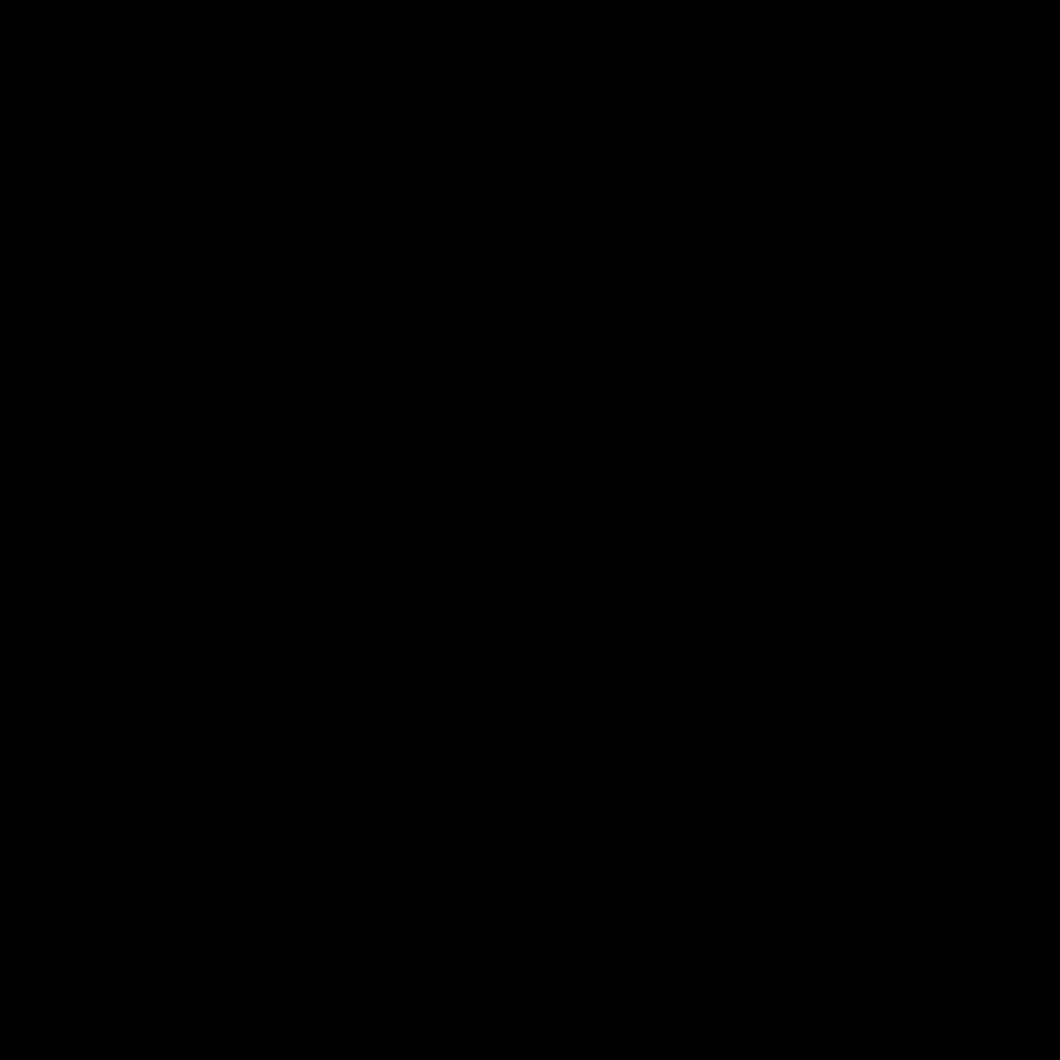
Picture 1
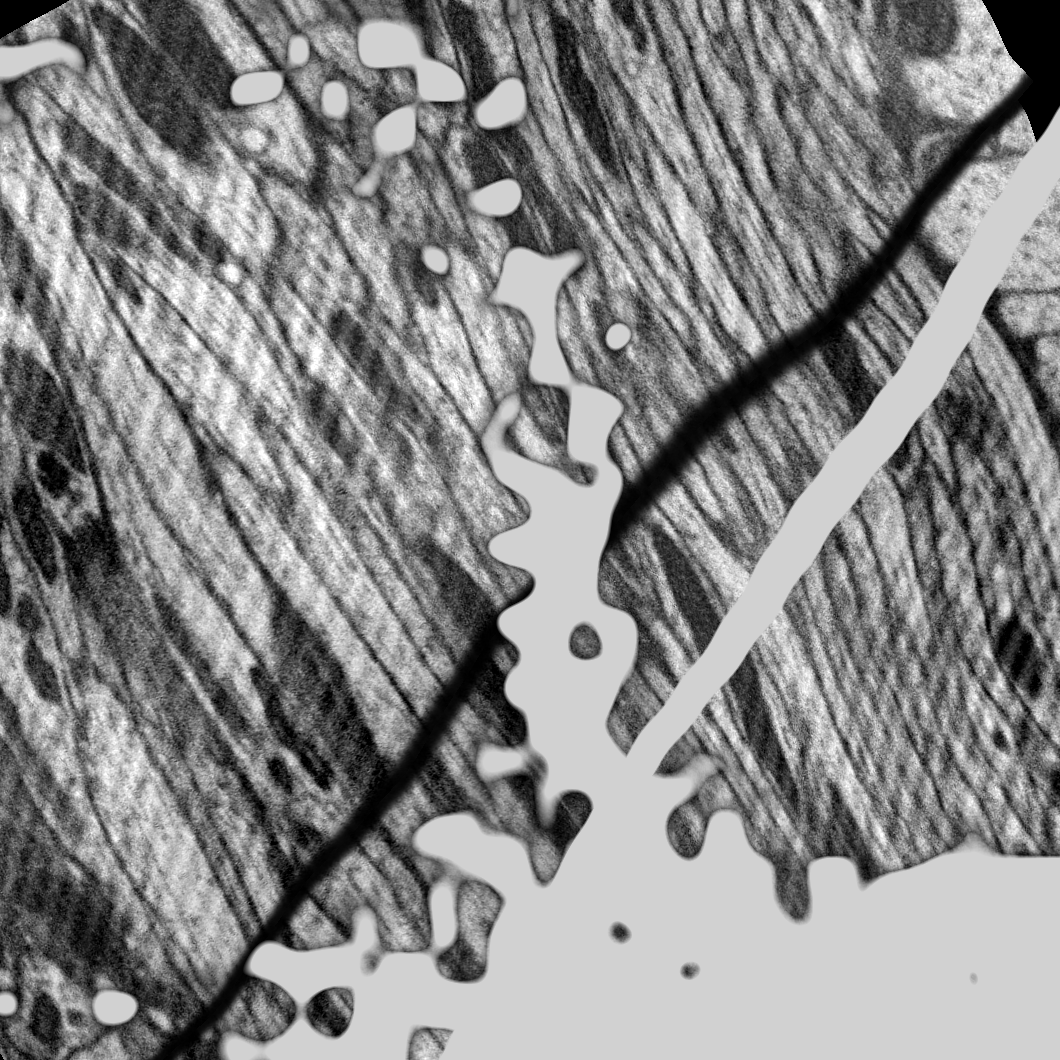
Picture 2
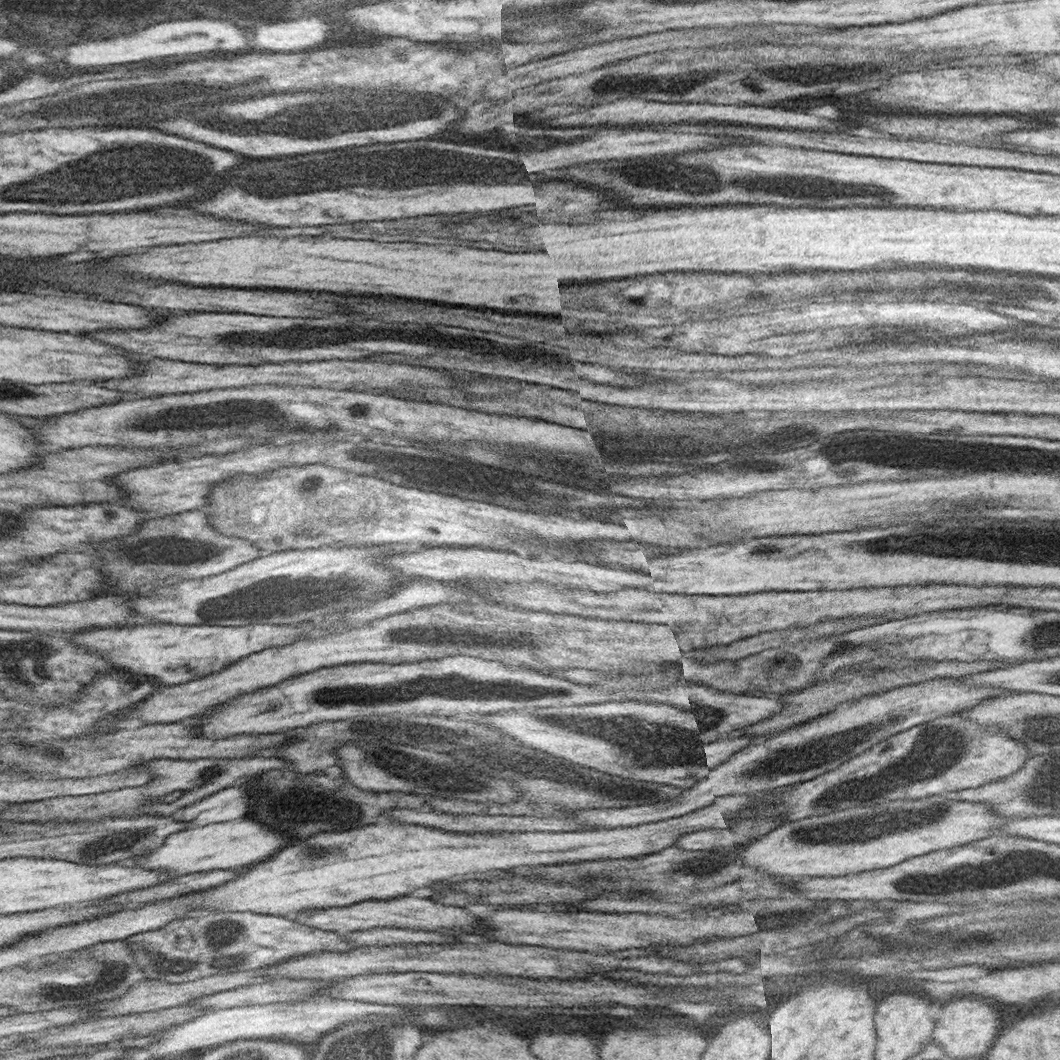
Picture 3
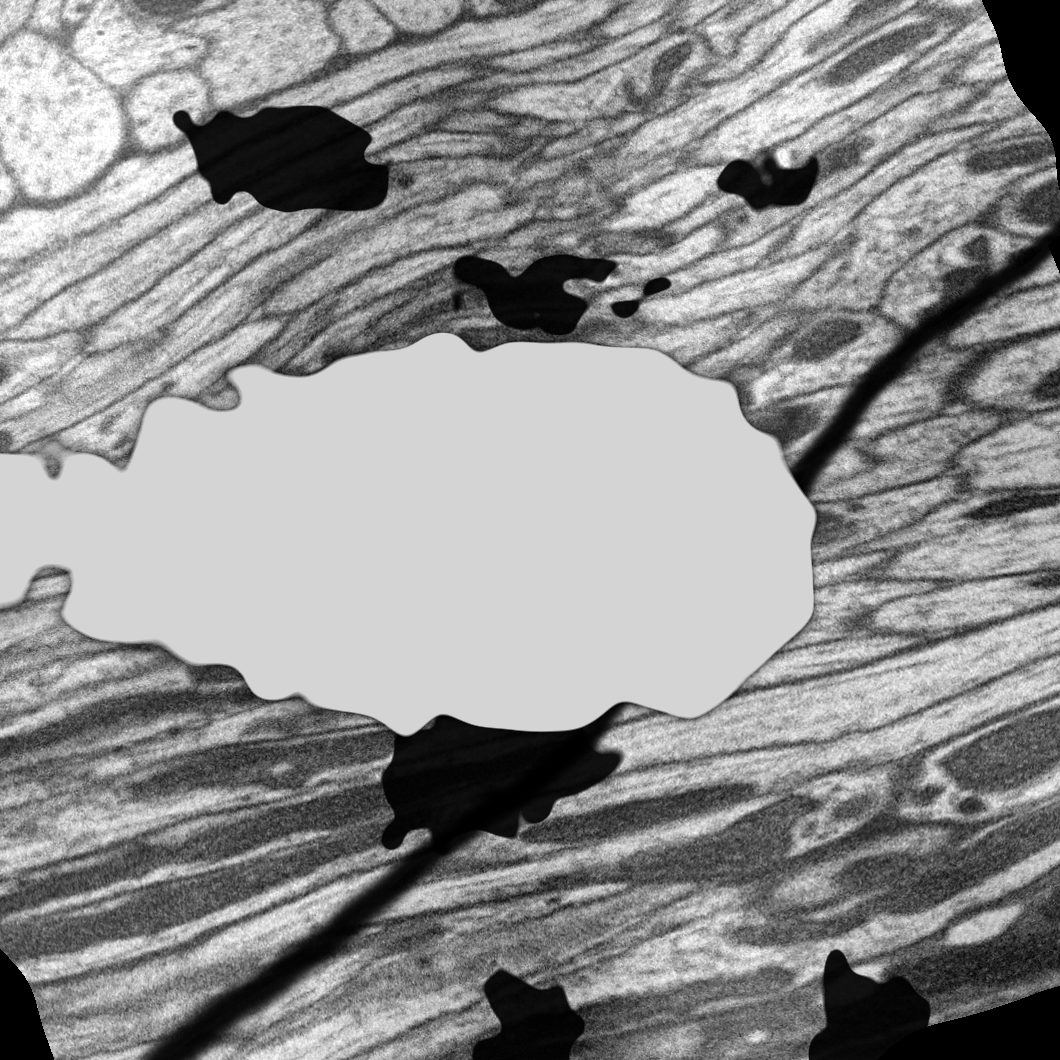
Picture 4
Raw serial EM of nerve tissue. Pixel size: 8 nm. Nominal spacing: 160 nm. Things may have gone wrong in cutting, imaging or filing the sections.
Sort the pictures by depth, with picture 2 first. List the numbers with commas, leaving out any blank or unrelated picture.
2, 4, 3

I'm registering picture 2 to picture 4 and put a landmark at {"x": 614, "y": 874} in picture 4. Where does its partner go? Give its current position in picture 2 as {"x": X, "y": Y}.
{"x": 172, "y": 730}

